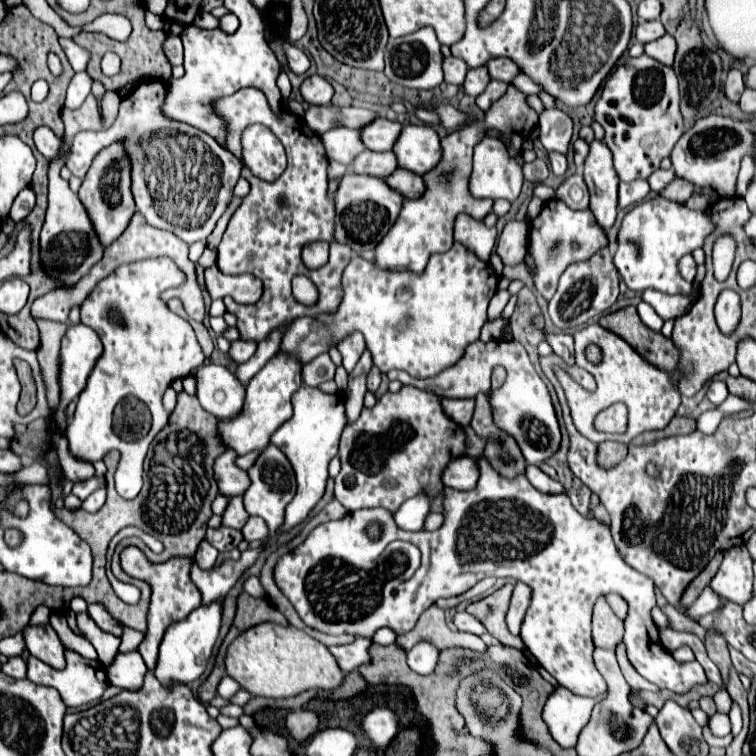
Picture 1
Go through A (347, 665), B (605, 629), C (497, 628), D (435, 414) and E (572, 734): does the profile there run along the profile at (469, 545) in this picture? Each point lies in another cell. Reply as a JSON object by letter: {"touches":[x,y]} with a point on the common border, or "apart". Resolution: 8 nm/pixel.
{"A":{"touches":[362,636]},"B":{"touches":[594,605]},"C":{"touches":[523,641]},"D":{"touches":[372,507]},"E":{"touches":[571,691]}}

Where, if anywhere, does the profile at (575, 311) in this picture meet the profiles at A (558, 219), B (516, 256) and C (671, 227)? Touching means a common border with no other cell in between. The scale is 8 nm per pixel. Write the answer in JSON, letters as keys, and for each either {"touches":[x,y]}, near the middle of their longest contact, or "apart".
{"A":{"touches":[572,263]},"B":"apart","C":{"touches":[617,270]}}

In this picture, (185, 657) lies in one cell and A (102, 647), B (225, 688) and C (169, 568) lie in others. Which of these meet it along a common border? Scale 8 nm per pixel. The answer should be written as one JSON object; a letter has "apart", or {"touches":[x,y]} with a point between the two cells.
{"A":"apart","B":"apart","C":{"touches":[166,629]}}

